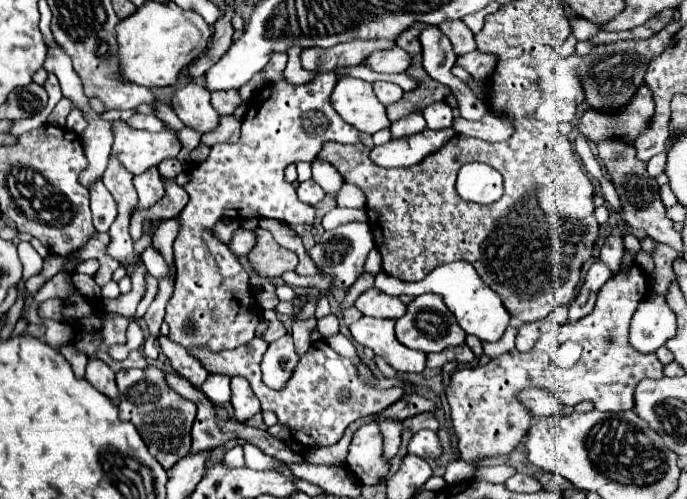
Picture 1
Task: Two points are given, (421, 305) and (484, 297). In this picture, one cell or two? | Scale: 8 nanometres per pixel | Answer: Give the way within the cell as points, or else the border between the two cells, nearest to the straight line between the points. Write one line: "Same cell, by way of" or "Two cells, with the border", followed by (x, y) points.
Two cells, with the border (415, 297), (427, 293), (439, 294), (444, 299), (446, 306), (451, 310), (451, 313), (454, 313), (463, 333), (467, 335)

